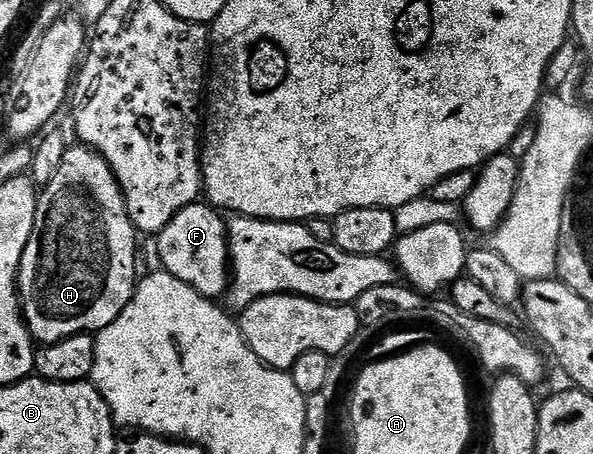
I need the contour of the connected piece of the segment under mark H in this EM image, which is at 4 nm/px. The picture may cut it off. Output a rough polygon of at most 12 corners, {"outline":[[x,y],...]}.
{"outline":[[99,151],[65,152],[19,265],[36,343],[94,335],[137,285]]}

